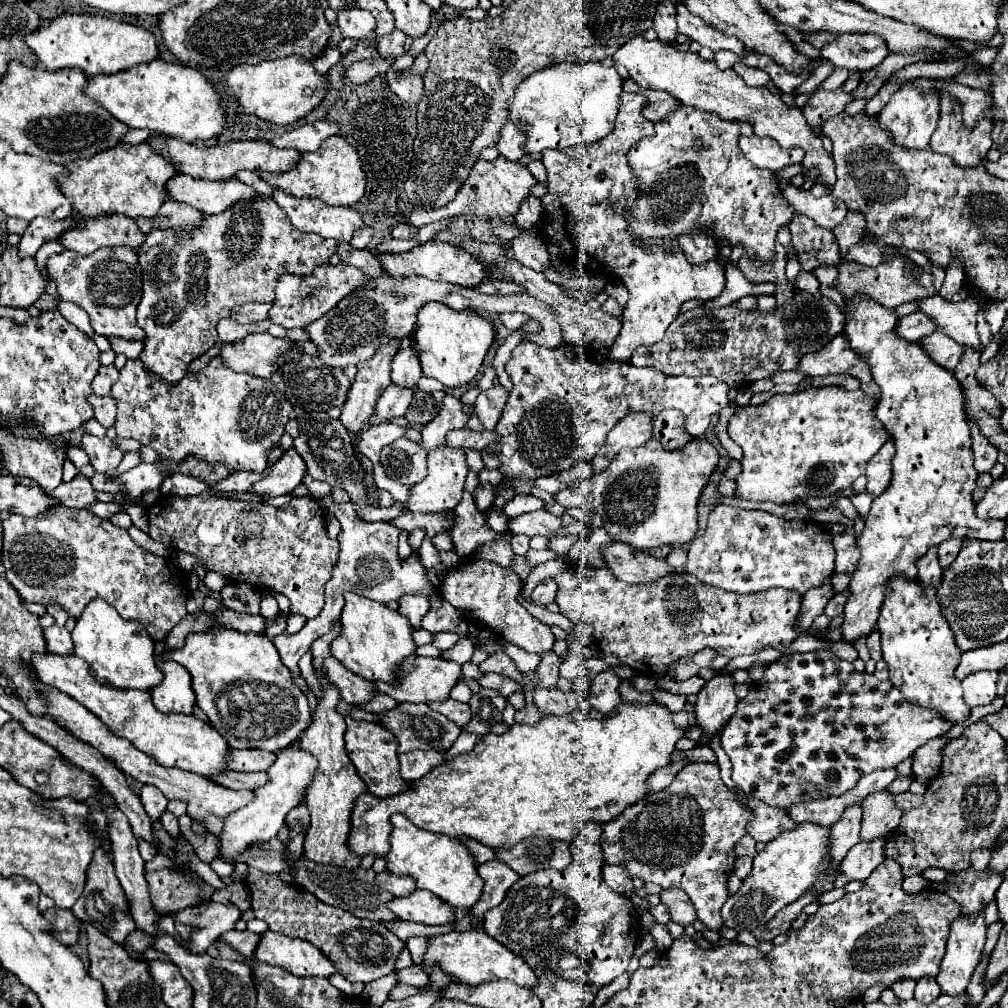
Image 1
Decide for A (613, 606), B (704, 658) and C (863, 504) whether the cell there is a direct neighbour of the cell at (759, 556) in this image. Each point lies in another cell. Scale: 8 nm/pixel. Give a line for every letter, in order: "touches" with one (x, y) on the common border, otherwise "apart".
A: touches (737, 592)
B: apart
C: apart

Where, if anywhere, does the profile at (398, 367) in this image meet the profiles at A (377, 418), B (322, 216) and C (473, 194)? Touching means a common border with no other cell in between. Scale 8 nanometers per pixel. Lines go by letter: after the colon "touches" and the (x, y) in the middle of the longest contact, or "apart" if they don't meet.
A: touches (402, 386)
B: apart
C: apart

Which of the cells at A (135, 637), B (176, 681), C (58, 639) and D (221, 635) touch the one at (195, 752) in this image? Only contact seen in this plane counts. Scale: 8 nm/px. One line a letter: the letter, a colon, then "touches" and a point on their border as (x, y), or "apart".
A: touches (104, 683)
B: touches (163, 712)
C: touches (58, 653)
D: touches (220, 735)

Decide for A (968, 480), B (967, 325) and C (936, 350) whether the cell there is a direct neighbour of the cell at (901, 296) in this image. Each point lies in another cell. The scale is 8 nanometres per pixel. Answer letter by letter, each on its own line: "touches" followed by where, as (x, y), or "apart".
A: touches (872, 300)
B: touches (925, 297)
C: apart

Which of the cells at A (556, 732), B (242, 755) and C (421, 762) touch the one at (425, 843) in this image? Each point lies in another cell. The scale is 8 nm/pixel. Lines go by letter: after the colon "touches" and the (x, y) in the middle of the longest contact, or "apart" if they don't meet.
A: touches (416, 826)
B: apart
C: apart

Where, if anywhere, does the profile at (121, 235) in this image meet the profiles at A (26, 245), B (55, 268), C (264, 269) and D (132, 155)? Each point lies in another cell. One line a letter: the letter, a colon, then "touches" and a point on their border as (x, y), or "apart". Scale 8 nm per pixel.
A: touches (68, 229)
B: touches (101, 248)
C: touches (143, 242)
D: touches (106, 214)

